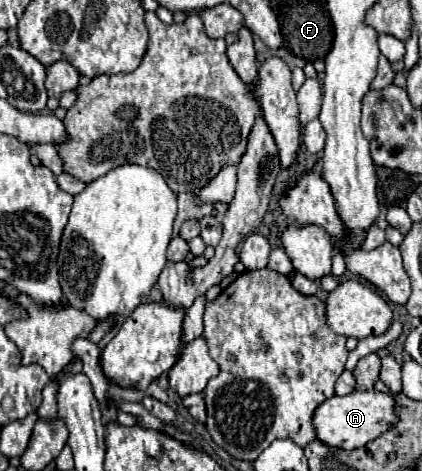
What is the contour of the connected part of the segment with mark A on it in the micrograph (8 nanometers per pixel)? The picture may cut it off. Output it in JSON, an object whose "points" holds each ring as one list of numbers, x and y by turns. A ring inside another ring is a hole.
{"points":[[352,391,344,397,330,397,322,405,316,407,316,413,312,415,312,425,316,429,316,439,330,445,340,447,346,451,364,447,368,441,376,439,384,431,388,431,396,423,394,413,394,395,378,393,378,391]]}

